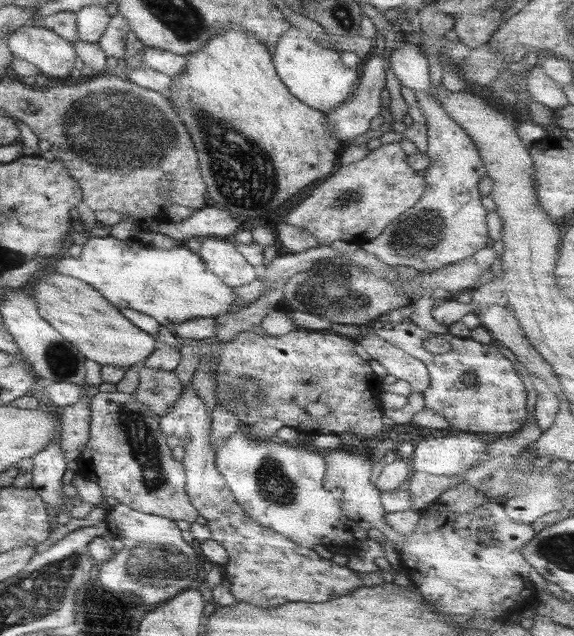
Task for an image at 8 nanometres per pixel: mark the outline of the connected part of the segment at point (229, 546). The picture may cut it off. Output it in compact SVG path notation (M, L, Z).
M191 383L183 386L179 399L171 405L169 411L158 416L158 425L165 439L175 437L178 441L185 441L184 456L180 461L184 469L184 490L189 503L205 519L210 538L226 551L224 578L229 581L228 592L236 601L267 609L287 601L329 601L331 595L347 595L362 586L361 575L348 565L338 566L330 559L321 558L312 549L309 551L295 545L280 533L259 525L244 514L216 470L215 450L209 444L210 416Z

